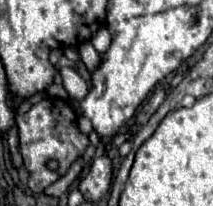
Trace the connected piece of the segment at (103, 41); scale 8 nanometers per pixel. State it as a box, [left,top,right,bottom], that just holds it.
[90,28,112,54]

